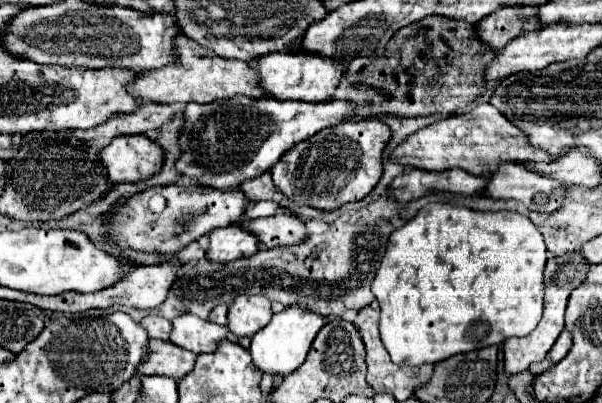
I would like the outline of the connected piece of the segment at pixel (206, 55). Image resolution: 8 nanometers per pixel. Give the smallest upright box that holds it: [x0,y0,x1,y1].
[127,35,265,103]

